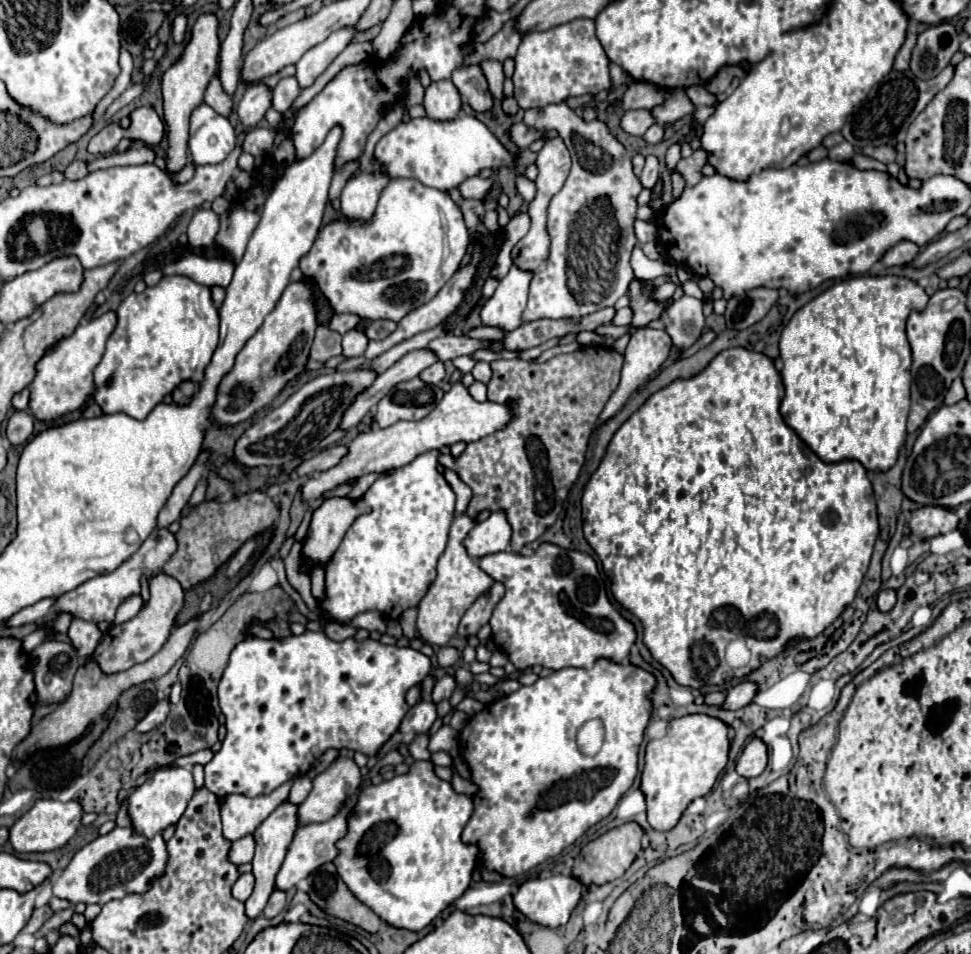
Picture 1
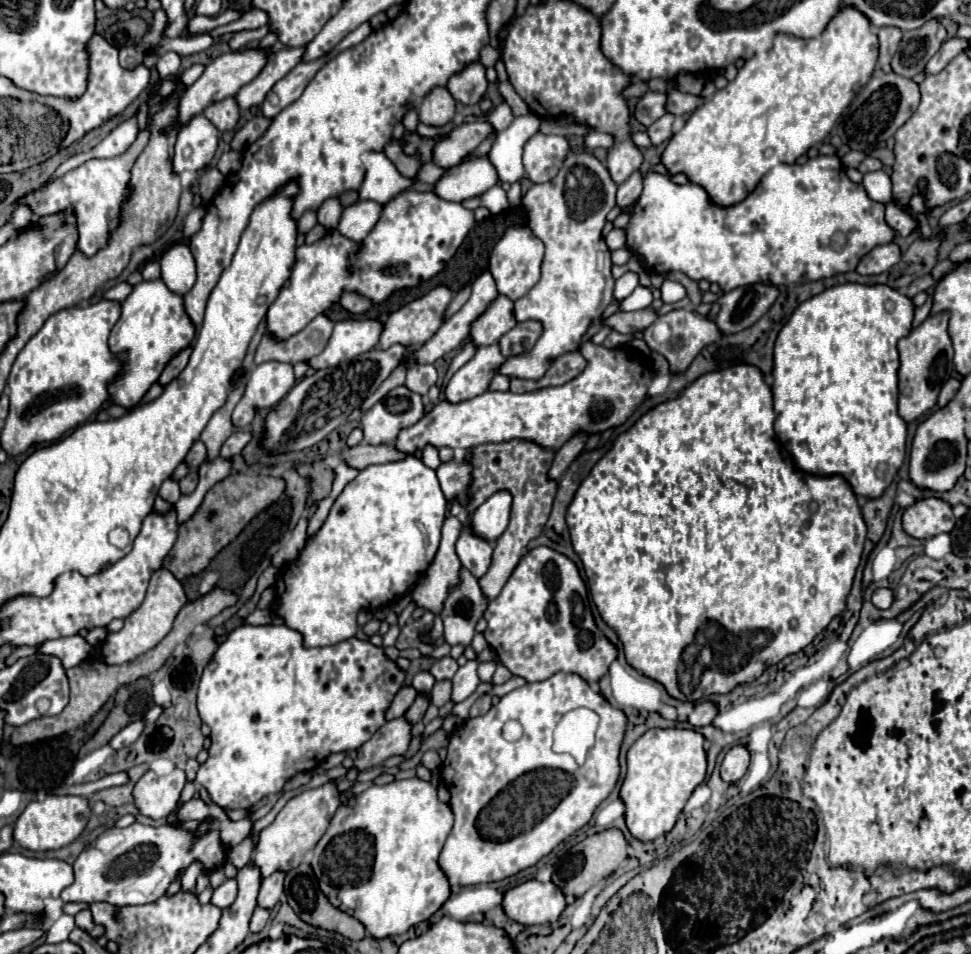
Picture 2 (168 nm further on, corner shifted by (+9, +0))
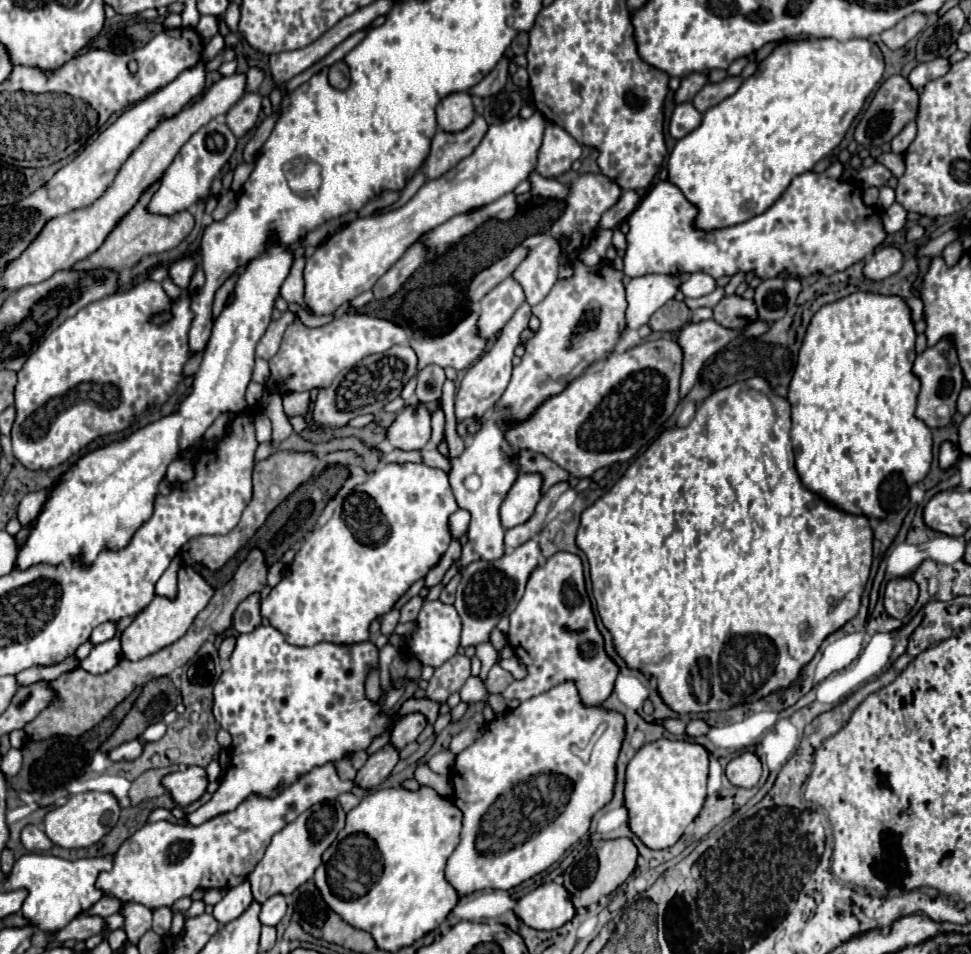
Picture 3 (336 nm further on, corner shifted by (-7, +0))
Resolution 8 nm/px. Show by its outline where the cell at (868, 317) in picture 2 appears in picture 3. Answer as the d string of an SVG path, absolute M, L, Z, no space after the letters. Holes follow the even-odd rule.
M854 292L844 300L836 300L836 304L820 308L808 326L788 390L796 470L810 492L842 512L886 520L888 514L906 506L908 490L922 482L930 470L930 428L914 416L920 390L920 382L912 374L916 358L914 342L916 332L910 320L910 308L900 296Z

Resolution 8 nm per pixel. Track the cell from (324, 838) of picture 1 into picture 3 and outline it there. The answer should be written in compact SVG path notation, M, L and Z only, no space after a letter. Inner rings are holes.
M272 896L272 900L266 900L262 904L260 922L264 926L276 926L284 914L286 914L286 898L284 896Z

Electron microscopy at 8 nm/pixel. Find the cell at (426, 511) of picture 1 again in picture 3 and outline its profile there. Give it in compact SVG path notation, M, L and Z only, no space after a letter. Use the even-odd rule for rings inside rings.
M412 462L384 464L366 482L354 486L344 502L332 512L330 520L314 528L298 546L288 572L262 600L262 616L270 622L270 626L282 632L286 642L292 646L366 642L370 638L370 622L390 612L400 596L440 562L452 540L448 532L448 518L456 510L458 504L452 496L446 472Z

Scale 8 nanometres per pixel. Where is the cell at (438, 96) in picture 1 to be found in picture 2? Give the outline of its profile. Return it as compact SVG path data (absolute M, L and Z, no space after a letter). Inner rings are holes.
M434 88L422 98L418 106L418 118L430 126L444 126L454 118L454 108L456 102L452 94L446 88Z

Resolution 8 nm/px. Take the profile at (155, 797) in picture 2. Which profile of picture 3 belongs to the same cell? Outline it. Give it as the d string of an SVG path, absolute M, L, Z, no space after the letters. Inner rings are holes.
M190 766L184 772L174 772L172 776L166 776L164 786L170 790L178 806L188 806L202 798L208 788L208 776L204 768Z

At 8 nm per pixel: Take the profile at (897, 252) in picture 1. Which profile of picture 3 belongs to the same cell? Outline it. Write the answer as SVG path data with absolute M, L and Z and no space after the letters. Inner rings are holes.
M892 246L878 248L864 264L864 276L880 282L892 274L896 274L902 268L902 252Z

